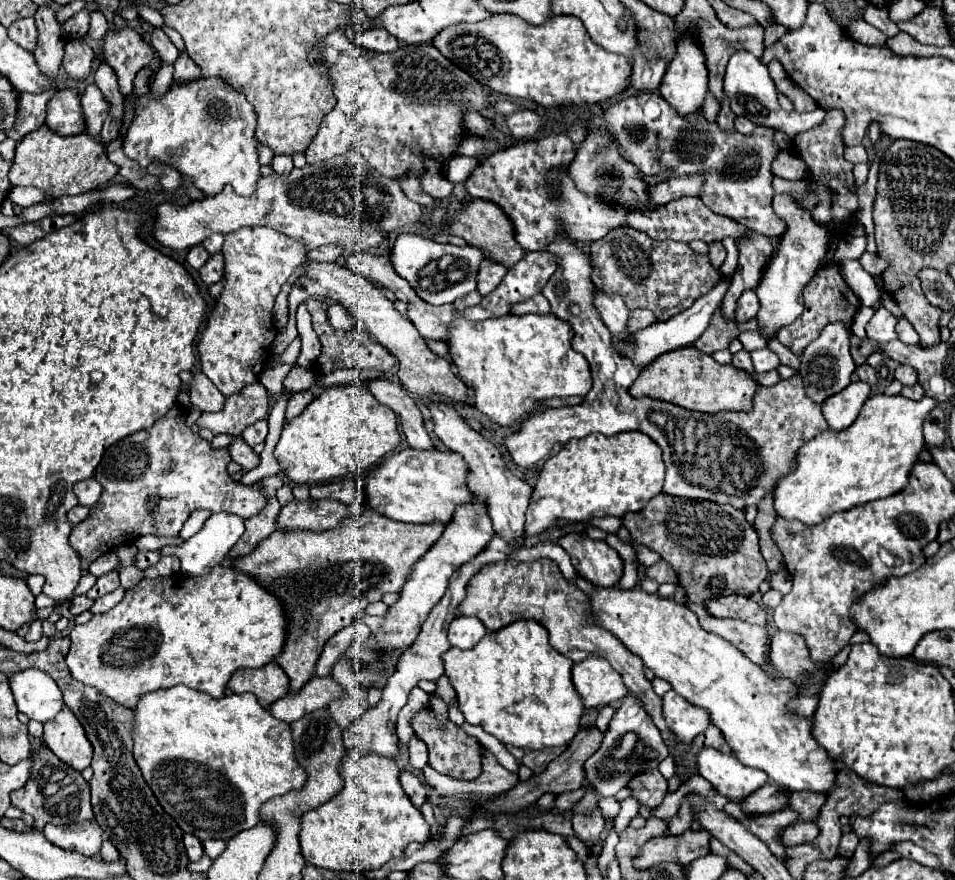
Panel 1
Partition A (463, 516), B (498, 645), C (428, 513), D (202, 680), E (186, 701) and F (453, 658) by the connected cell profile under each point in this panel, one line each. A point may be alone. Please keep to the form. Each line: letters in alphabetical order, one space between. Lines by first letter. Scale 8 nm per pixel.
A
B F
C
D
E

